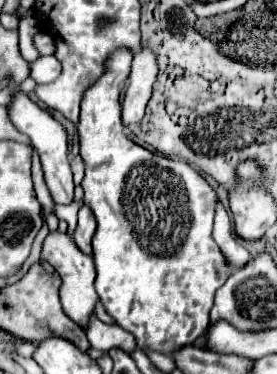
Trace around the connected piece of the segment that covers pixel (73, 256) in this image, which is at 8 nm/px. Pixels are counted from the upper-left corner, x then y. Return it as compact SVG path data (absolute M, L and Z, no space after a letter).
M52 231L48 233L48 237L44 239L44 249L42 249L42 259L46 259L60 275L62 285L60 285L60 301L62 307L66 311L66 315L76 321L82 329L88 327L90 317L94 315L96 303L98 303L98 295L94 291L94 279L96 279L96 271L94 271L94 261L92 257L84 255L76 243L72 241L72 237L68 233L58 233Z

